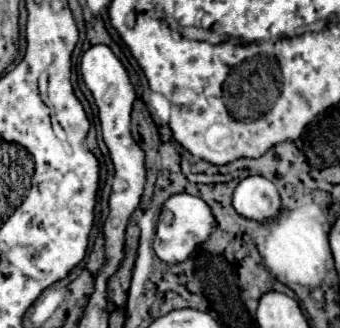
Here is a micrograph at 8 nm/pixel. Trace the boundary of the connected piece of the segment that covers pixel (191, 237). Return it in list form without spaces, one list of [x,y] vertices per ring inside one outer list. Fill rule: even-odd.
[[[185,192],[173,194],[161,206],[157,232],[155,232],[155,240],[153,240],[153,250],[163,262],[175,264],[179,260],[185,260],[191,254],[191,248],[195,248],[195,244],[201,244],[203,240],[207,240],[207,236],[211,234],[211,228],[215,228],[215,218],[211,214],[209,206],[201,198],[185,194]]]

